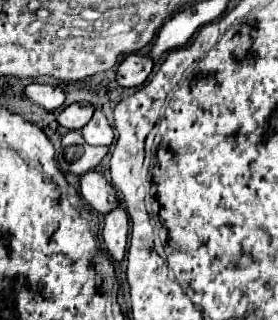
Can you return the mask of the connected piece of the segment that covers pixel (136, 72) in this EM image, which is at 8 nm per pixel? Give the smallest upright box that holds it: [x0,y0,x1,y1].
[118,54,152,86]

